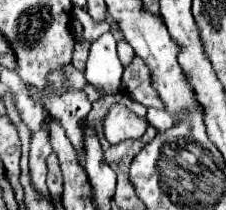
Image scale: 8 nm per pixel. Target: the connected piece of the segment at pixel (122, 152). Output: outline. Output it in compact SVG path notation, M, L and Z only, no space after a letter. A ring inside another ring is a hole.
M153 125L147 127L145 135L141 139L129 139L129 141L123 141L123 143L117 143L117 145L109 145L105 141L105 135L101 131L97 131L101 135L101 145L103 145L103 155L105 155L105 161L107 163L131 163L133 155L137 155L137 151L141 151L141 147L145 143L149 143L149 139L153 139L153 135L157 133L157 129Z

